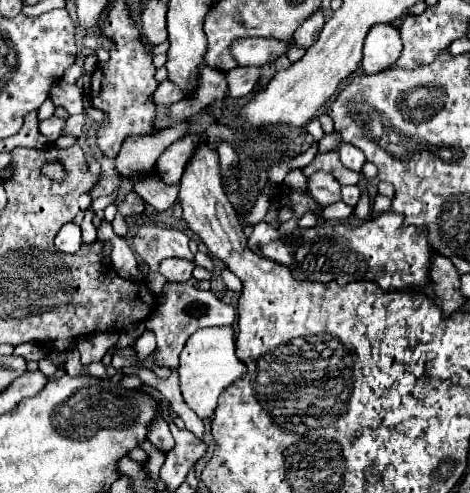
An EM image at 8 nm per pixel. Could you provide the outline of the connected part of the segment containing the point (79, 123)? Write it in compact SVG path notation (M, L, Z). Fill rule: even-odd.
M71 115L65 129L63 129L65 135L71 133L71 135L77 135L77 137L81 137L83 131L85 131L85 115Z

